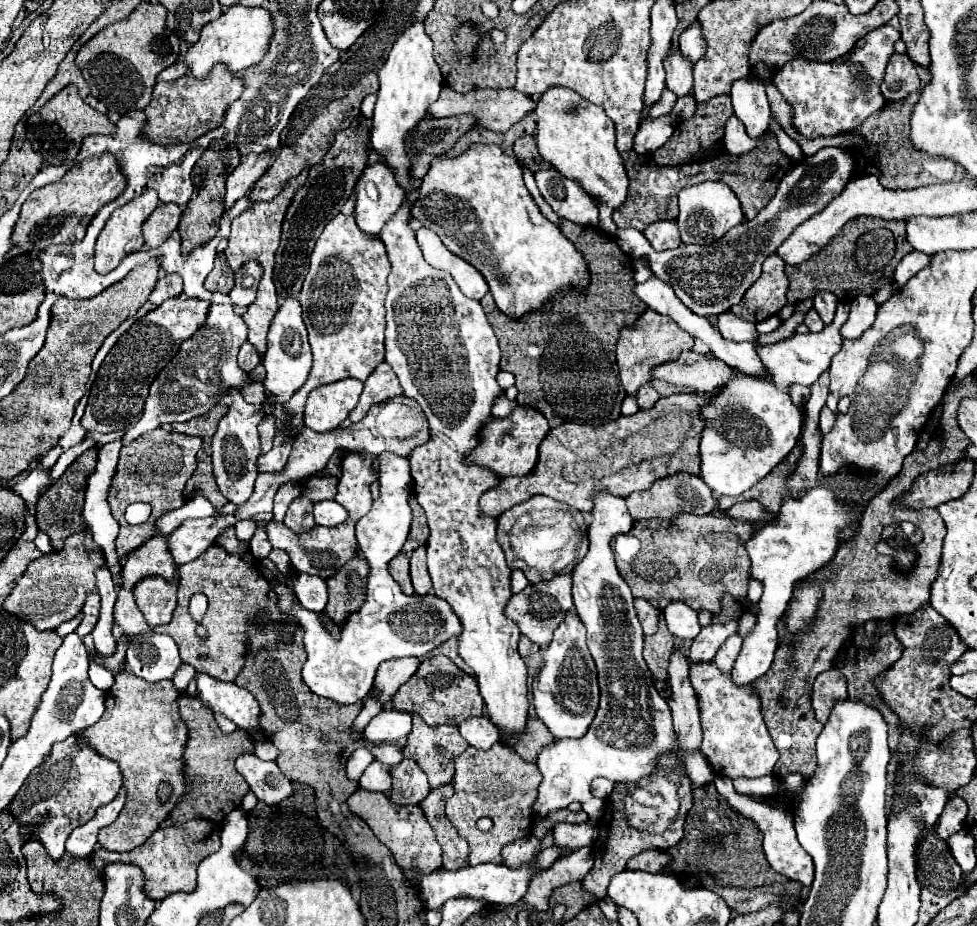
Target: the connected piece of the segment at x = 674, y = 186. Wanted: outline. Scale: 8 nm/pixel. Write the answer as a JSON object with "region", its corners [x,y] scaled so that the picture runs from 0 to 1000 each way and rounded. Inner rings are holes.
{"region":[[[784,144],[782,150],[778,150],[778,159],[772,159],[766,163],[766,167],[737,167],[731,172],[721,174],[708,174],[700,178],[690,180],[673,180],[667,172],[667,167],[651,167],[649,163],[639,165],[639,178],[641,187],[645,191],[645,204],[643,215],[639,224],[635,224],[626,237],[633,245],[649,245],[653,249],[659,249],[665,241],[676,237],[692,237],[694,232],[694,206],[702,200],[714,200],[721,195],[741,195],[757,215],[764,237],[772,237],[778,226],[782,226],[788,215],[794,211],[794,202],[805,189],[805,185],[811,183],[813,174],[802,167],[796,159],[796,150],[792,144]]]}

